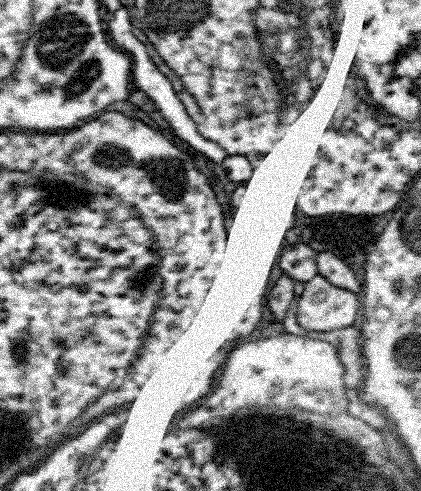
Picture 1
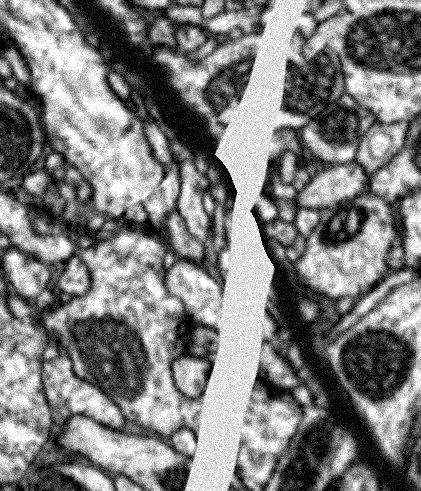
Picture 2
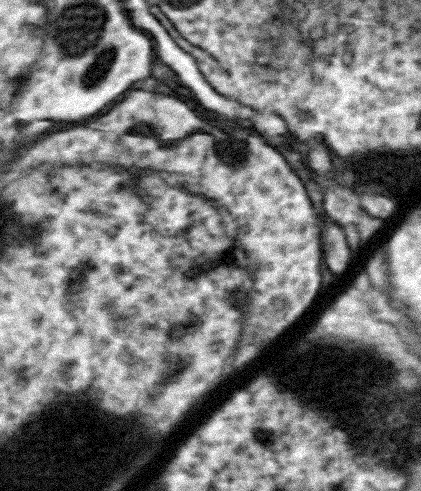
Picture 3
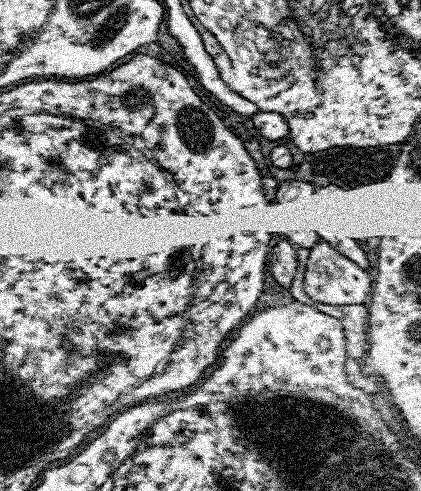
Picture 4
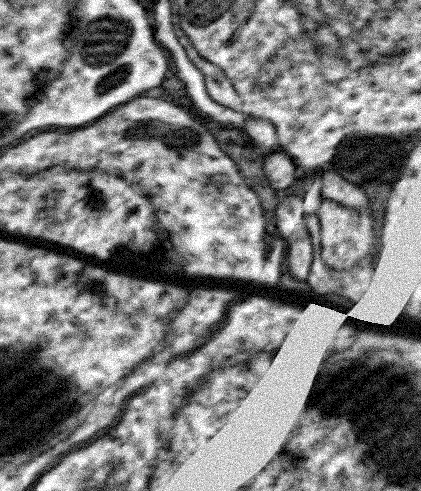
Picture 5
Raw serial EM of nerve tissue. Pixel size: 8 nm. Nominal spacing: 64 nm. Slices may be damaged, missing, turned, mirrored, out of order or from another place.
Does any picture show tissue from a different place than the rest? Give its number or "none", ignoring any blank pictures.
2

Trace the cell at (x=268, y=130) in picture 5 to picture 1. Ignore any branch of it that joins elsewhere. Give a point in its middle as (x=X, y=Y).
(x=238, y=168)

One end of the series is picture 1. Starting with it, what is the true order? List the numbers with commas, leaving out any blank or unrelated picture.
1, 4, 3, 5

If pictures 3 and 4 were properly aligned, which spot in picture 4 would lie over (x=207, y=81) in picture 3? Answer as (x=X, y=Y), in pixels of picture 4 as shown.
(x=212, y=64)

